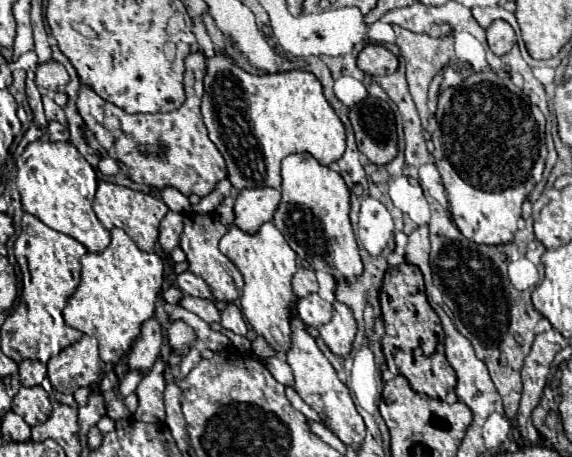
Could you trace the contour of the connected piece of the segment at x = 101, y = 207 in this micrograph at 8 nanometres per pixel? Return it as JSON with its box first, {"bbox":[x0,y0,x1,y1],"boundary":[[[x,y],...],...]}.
{"bbox":[94,182,168,252],"boundary":[[[98,182],[98,192],[94,198],[94,212],[106,230],[122,228],[138,244],[140,250],[150,252],[158,240],[158,226],[160,226],[162,216],[168,212],[168,206],[150,194],[142,194],[142,192],[130,190],[126,186],[110,184],[110,182]]]}

